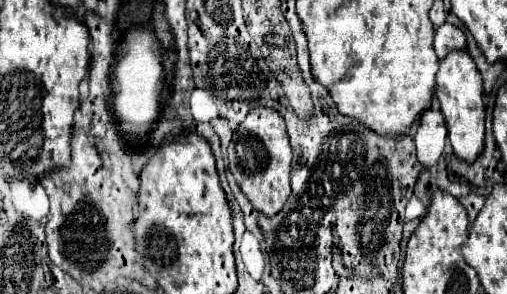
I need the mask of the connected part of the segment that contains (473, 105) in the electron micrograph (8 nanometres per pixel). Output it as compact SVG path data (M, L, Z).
M450 51L436 73L436 97L440 111L446 119L448 139L454 155L472 163L484 149L484 101L482 101L482 77L474 65L474 59L466 51Z

